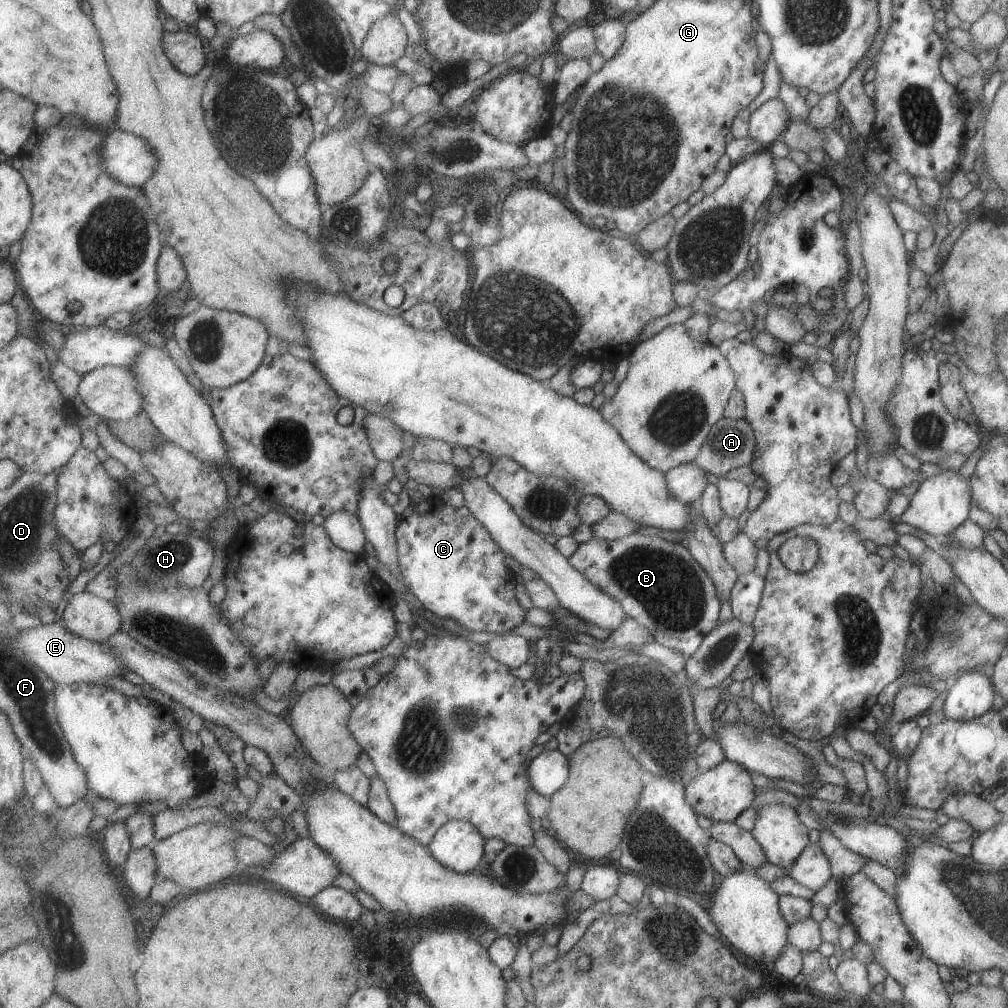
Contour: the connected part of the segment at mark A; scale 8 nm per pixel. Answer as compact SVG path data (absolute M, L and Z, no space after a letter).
M722 417L711 426L691 464L707 474L723 477L733 468L749 465L754 446L753 432L744 419Z

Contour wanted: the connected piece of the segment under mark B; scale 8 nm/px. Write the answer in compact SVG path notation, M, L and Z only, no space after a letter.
M629 534L621 539L602 540L591 538L577 546L570 562L588 582L622 606L626 617L651 634L657 644L689 657L703 642L703 638L718 622L721 601L707 572L691 557L684 543L669 542L657 536Z

